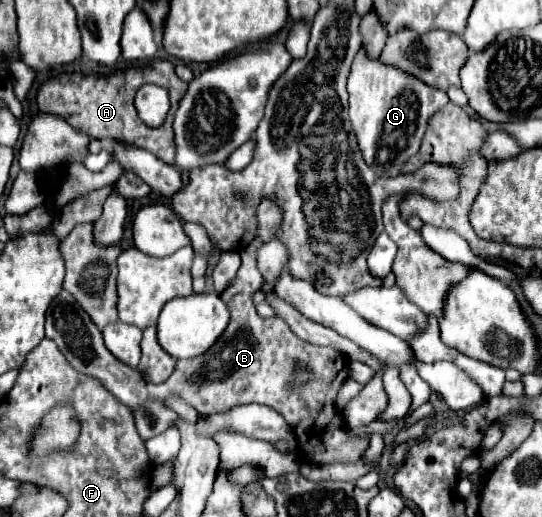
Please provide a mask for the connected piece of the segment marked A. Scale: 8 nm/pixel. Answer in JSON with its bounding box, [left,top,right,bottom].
[38,60,188,164]

